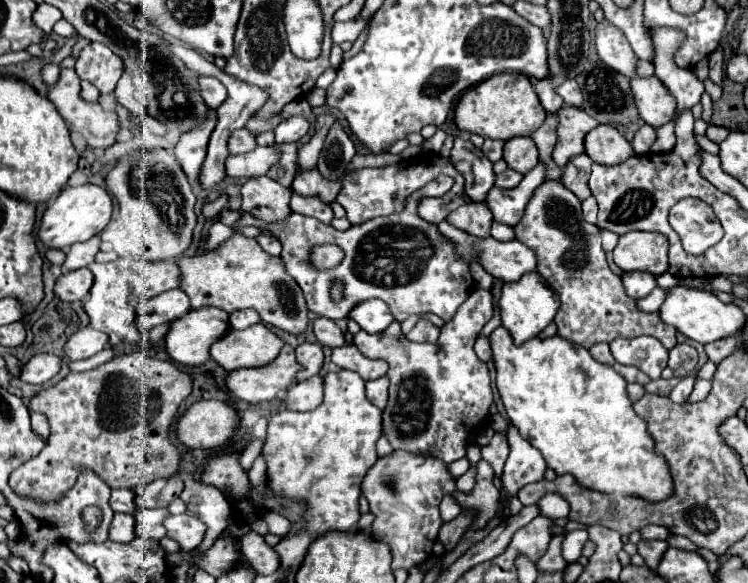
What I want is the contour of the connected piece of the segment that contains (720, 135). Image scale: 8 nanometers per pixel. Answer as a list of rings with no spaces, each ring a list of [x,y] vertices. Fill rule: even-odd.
[[[708,124],[708,130],[706,130],[706,136],[712,140],[712,142],[716,142],[716,144],[720,144],[726,136],[728,136],[728,128],[724,128],[724,126],[716,126],[716,124]]]

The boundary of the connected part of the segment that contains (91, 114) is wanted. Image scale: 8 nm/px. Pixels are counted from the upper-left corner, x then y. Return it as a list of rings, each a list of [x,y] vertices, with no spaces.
[[[62,68],[60,70],[60,80],[56,82],[56,86],[50,88],[48,98],[54,100],[58,112],[62,114],[62,118],[66,122],[70,122],[86,138],[86,142],[88,142],[88,146],[92,150],[96,150],[96,148],[108,148],[116,140],[116,132],[118,132],[118,126],[120,126],[118,116],[104,112],[100,108],[100,104],[88,104],[88,102],[84,102],[78,94],[80,94],[80,78],[78,78],[78,74],[74,72],[74,68]]]

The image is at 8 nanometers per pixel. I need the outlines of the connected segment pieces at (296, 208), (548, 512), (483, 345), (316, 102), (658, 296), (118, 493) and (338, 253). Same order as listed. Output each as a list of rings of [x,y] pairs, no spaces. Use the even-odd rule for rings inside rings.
[[[292,192],[290,210],[302,216],[312,216],[324,224],[330,224],[330,220],[334,218],[332,208],[326,206],[322,200],[318,200],[318,196],[298,196],[296,192]]]
[[[548,492],[546,496],[542,496],[542,500],[538,500],[538,508],[540,508],[542,516],[554,518],[554,520],[556,518],[566,518],[568,510],[570,510],[568,502],[562,496],[554,494],[554,492]]]
[[[480,336],[478,340],[476,340],[476,346],[474,346],[474,350],[476,350],[476,356],[482,360],[482,362],[488,362],[490,358],[492,358],[492,350],[490,350],[490,346],[488,346],[490,342],[488,342],[488,338],[484,338],[484,336]]]
[[[312,88],[312,92],[306,94],[306,100],[310,102],[310,106],[324,106],[326,104],[326,90]]]
[[[656,288],[656,290],[652,290],[652,294],[648,294],[646,298],[636,300],[636,304],[638,304],[638,310],[642,310],[642,312],[658,312],[658,308],[660,308],[662,302],[664,302],[664,298],[666,298],[666,290]]]
[[[112,490],[112,496],[110,496],[110,508],[114,512],[126,512],[126,514],[134,514],[138,512],[136,508],[136,502],[134,502],[134,490]]]
[[[318,244],[310,250],[310,264],[316,268],[334,268],[342,262],[344,252],[336,244]]]

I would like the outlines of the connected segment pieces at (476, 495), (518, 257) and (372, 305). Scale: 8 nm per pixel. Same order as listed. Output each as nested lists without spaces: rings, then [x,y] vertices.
[[[482,460],[478,464],[478,474],[476,474],[476,486],[474,486],[474,490],[470,494],[454,492],[454,498],[462,504],[462,508],[470,508],[470,506],[472,508],[476,508],[476,506],[480,508],[480,518],[474,524],[474,528],[486,526],[486,522],[496,514],[500,492],[494,488],[492,478],[494,478],[492,466],[486,460]]]
[[[446,220],[438,224],[438,230],[442,232],[442,236],[446,236],[446,240],[450,240],[450,242],[454,244],[454,250],[458,252],[458,256],[460,256],[466,264],[478,262],[494,280],[514,282],[514,280],[520,280],[522,274],[536,270],[534,250],[530,250],[528,246],[524,246],[524,244],[518,242],[518,240],[498,242],[498,240],[494,240],[492,236],[488,236],[488,238],[476,238],[476,236],[470,236],[470,234],[466,234],[466,232],[454,228],[454,226],[448,224]]]
[[[374,298],[374,300],[362,300],[358,306],[350,310],[350,318],[360,324],[362,330],[368,334],[378,334],[386,330],[386,326],[394,320],[390,310],[386,308],[386,302]]]

